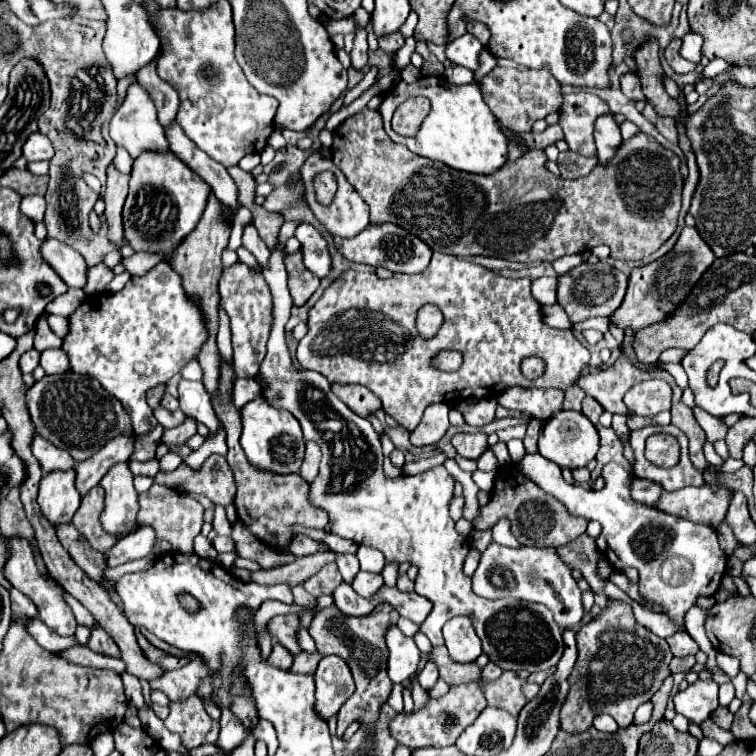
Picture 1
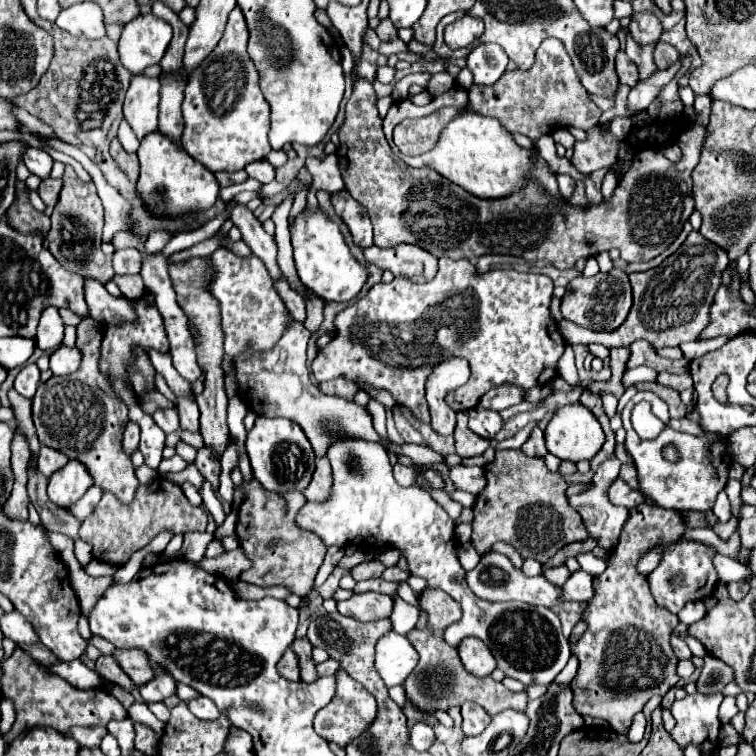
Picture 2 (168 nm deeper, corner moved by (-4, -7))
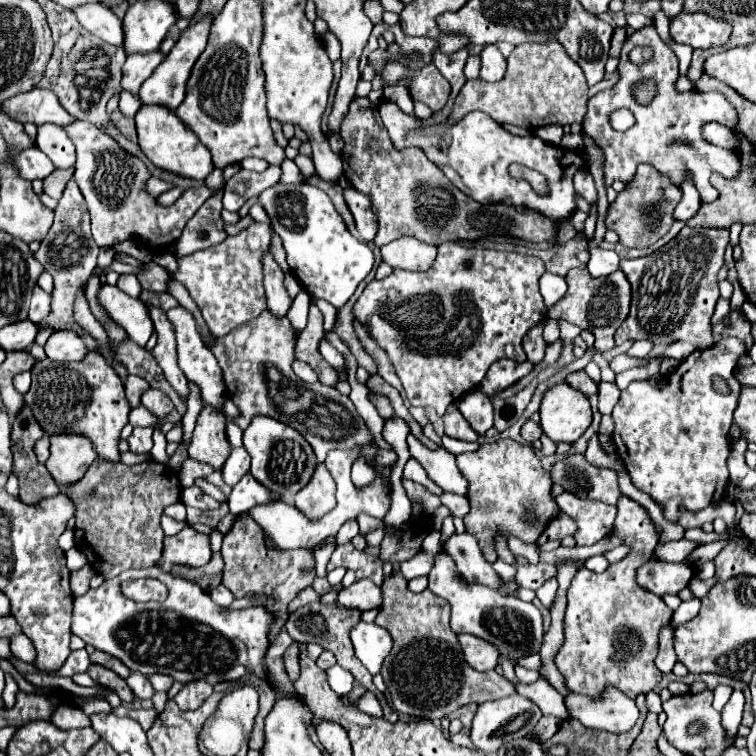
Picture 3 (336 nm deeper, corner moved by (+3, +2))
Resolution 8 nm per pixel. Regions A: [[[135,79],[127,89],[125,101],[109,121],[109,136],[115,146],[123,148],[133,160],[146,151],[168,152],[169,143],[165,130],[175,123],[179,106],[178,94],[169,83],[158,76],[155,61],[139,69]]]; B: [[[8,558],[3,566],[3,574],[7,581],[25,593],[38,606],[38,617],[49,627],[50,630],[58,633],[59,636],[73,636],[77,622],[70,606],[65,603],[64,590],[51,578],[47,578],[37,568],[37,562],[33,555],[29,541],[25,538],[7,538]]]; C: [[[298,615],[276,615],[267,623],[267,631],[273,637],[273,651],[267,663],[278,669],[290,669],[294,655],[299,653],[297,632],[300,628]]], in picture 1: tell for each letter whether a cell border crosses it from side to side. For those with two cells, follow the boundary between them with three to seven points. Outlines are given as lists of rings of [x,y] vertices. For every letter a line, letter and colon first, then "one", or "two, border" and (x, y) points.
A: two, border (135, 83), (145, 90), (145, 93), (153, 103), (158, 123), (164, 130)
B: one
C: two, border (273, 641), (279, 642), (293, 655)

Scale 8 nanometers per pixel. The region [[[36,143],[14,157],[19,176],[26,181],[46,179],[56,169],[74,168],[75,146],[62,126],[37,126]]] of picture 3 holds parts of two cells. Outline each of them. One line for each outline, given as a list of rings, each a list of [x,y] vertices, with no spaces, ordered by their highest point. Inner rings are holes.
[[[44,124],[37,126],[35,146],[49,157],[56,169],[74,168],[75,146],[62,126]]]
[[[35,145],[18,152],[14,157],[14,161],[19,176],[26,181],[34,182],[35,179],[46,179],[56,168],[53,166],[53,162],[49,160],[49,157]]]

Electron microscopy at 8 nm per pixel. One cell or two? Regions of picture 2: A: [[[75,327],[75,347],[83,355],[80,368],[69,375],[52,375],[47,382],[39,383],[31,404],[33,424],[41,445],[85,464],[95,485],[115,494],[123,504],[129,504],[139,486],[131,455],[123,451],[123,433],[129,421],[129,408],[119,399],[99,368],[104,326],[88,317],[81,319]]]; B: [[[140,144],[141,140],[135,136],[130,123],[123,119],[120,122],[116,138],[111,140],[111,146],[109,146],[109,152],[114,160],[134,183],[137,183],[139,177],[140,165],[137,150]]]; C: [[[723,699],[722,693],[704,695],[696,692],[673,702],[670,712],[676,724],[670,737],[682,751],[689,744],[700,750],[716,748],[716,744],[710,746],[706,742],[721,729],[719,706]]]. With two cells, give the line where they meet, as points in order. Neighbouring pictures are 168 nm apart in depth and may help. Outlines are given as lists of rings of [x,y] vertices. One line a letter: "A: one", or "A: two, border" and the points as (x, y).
A: one
B: two, border (116, 135), (121, 145), (128, 152), (136, 153)
C: one

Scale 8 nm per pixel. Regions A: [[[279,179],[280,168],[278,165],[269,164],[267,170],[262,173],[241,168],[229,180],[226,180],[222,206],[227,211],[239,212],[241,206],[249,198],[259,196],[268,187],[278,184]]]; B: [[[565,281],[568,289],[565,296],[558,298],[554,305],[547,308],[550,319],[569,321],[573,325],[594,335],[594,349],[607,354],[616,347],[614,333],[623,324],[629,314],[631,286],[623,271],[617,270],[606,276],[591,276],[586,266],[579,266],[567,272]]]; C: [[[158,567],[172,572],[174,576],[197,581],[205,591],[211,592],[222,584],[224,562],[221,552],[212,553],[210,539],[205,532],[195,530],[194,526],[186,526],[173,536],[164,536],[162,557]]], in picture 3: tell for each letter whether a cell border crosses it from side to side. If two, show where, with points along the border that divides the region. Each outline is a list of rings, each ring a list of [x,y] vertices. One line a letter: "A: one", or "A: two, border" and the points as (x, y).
A: one
B: one
C: two, border (212, 553), (205, 564), (200, 566), (175, 564), (171, 568), (172, 571)

